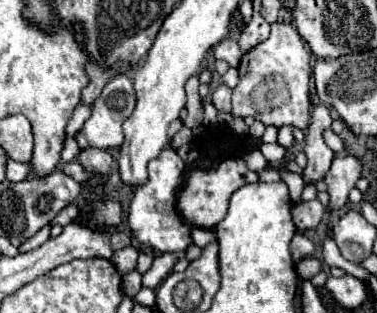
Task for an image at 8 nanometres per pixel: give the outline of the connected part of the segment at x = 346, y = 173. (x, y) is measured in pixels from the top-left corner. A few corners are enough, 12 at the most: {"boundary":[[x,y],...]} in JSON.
{"boundary":[[335,155],[325,175],[329,209],[347,203],[361,177],[361,159]]}

